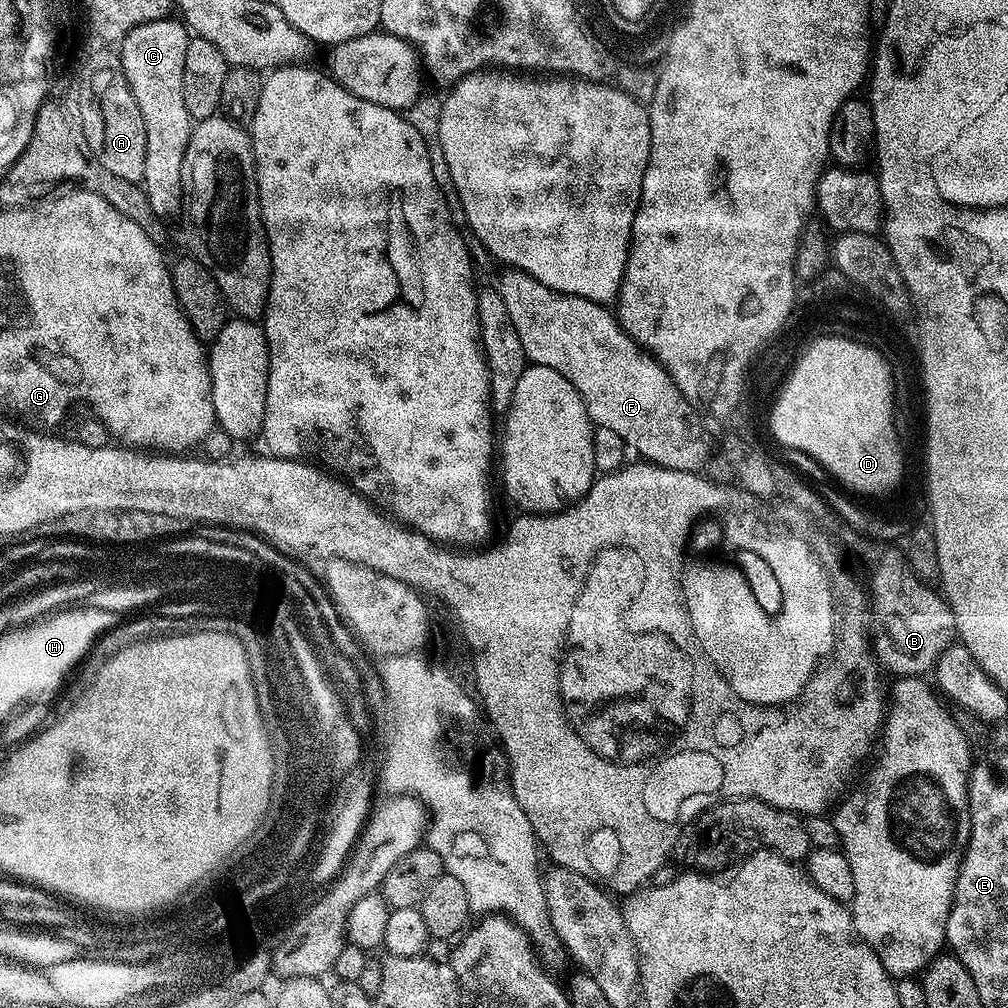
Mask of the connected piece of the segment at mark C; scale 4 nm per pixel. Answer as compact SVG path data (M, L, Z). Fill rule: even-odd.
M165 18L130 30L118 44L122 70L138 102L138 110L142 110L142 122L146 122L146 174L142 187L154 214L161 218L179 217L184 207L182 162L194 123L186 110L186 94L182 94L189 39L190 33L179 19Z

